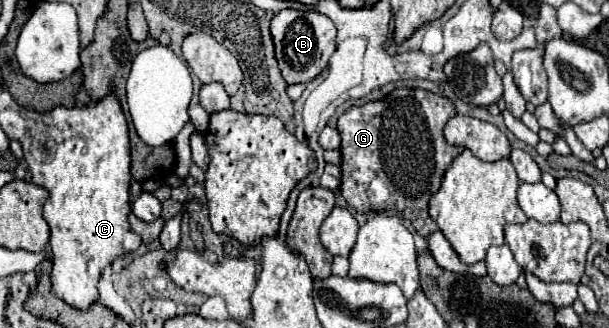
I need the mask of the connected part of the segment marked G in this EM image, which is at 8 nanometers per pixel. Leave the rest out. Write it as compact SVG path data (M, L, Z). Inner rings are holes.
M395 89L393 93L389 93L385 99L375 101L375 103L365 103L361 107L351 107L347 109L339 121L337 121L337 131L341 137L340 151L342 154L341 162L341 195L345 197L345 201L359 213L369 213L369 211L383 211L383 209L395 209L399 211L405 219L409 219L413 223L413 227L417 229L419 235L429 237L431 233L435 233L439 227L435 225L435 221L429 217L427 209L429 209L429 199L439 191L441 187L441 179L447 171L447 167L453 163L453 159L463 151L459 145L449 145L443 137L443 127L445 123L455 115L455 107L447 97L435 95L431 91L425 89ZM407 141L427 141L427 153L423 153L421 149L415 151L411 149L411 143ZM431 145L433 145L433 173L431 173ZM373 179L381 179L385 183L385 187L389 189L389 197L383 203L371 203L369 195L367 195L367 187L371 185Z

